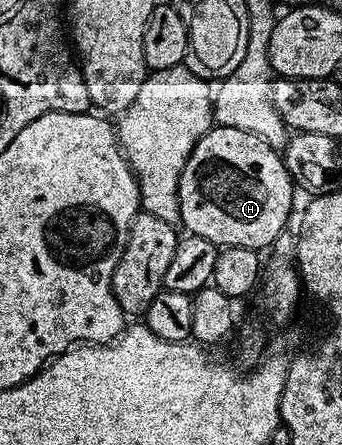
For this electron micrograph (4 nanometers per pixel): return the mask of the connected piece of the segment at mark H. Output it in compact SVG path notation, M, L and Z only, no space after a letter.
M217 124L215 127L211 128L208 133L198 139L191 155L186 158L185 165L182 167L177 191L178 203L180 204L179 224L181 226L185 225L185 227L188 228L186 230L189 234L209 240L210 243L217 247L229 245L230 247L250 247L257 251L264 251L267 245L272 245L279 239L280 232L288 225L288 216L292 213L292 193L294 194L294 186L284 166L283 156L281 156L275 148L269 146L262 138L256 134L252 134L250 131Z

